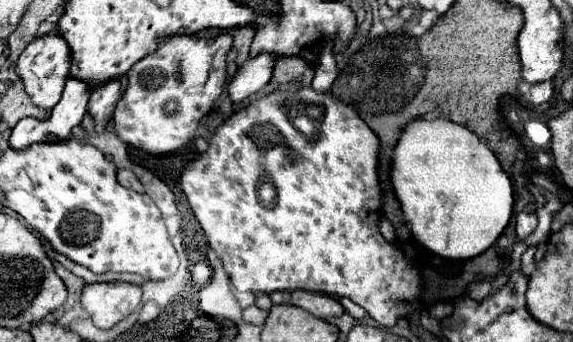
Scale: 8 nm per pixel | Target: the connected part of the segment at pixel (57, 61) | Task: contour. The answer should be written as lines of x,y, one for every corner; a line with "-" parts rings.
47,34
47,36
35,38
25,48
25,52
17,62
17,72
23,78
27,94
39,108
45,108
45,110
51,110
61,100
63,86
69,78
69,68
71,68
71,52
67,42
59,34

